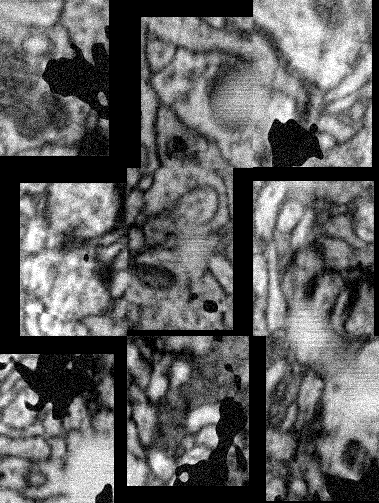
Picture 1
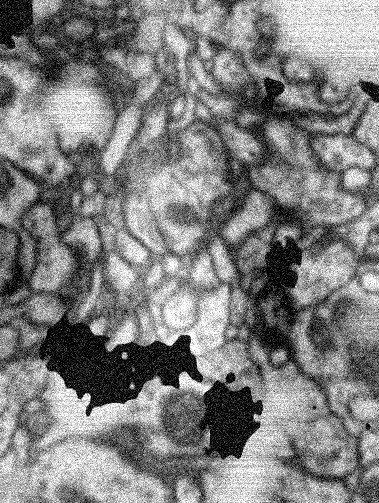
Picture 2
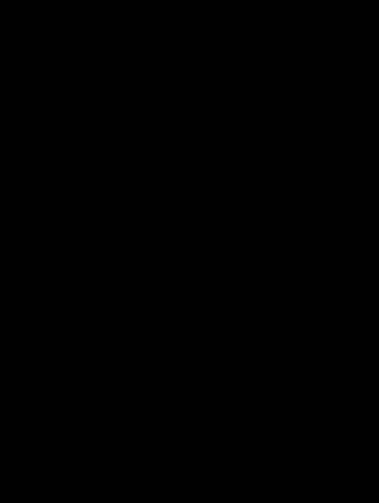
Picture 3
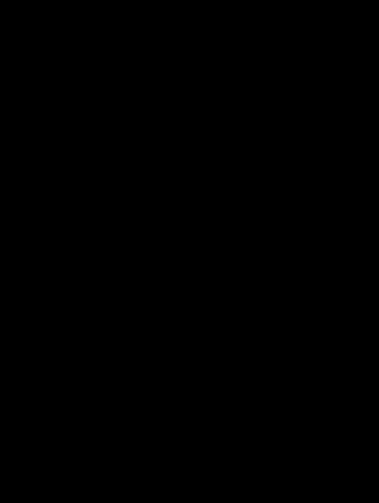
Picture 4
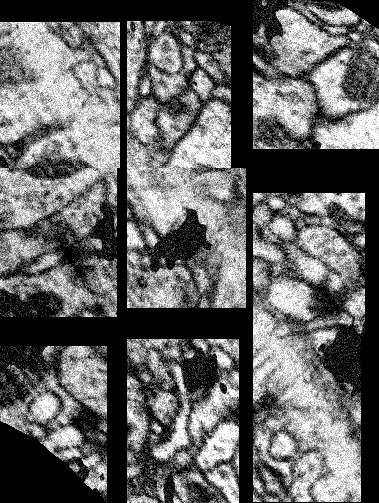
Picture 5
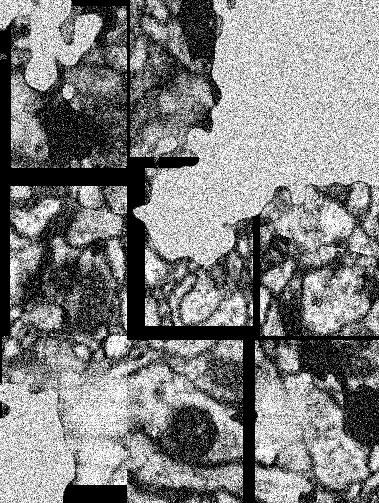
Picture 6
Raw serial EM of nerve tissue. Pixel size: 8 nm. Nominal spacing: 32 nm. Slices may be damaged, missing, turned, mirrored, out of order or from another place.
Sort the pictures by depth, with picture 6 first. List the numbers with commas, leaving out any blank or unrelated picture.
6, 1, 2, 5

